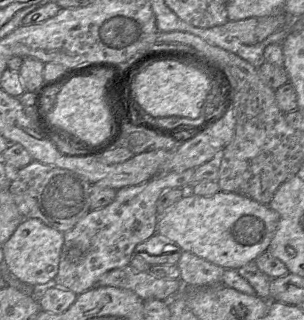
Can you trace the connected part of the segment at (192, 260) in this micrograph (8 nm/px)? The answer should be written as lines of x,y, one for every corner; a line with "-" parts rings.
182,251
176,265
183,286
202,287
221,284
224,268
190,252

